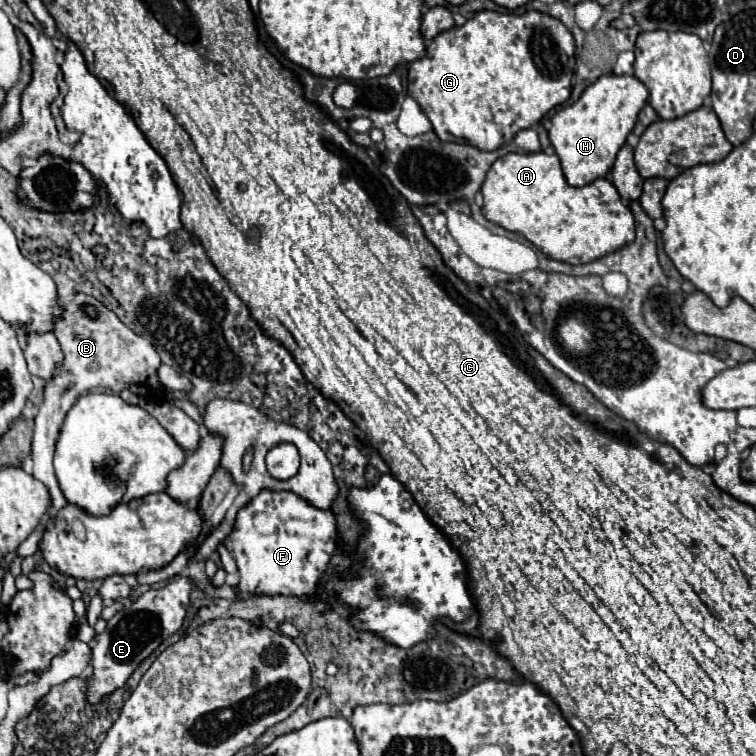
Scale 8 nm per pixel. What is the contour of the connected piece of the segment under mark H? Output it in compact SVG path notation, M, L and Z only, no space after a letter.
M608 74L590 84L574 104L560 108L552 116L548 136L570 186L586 186L592 180L606 176L646 102L648 90L636 76Z

